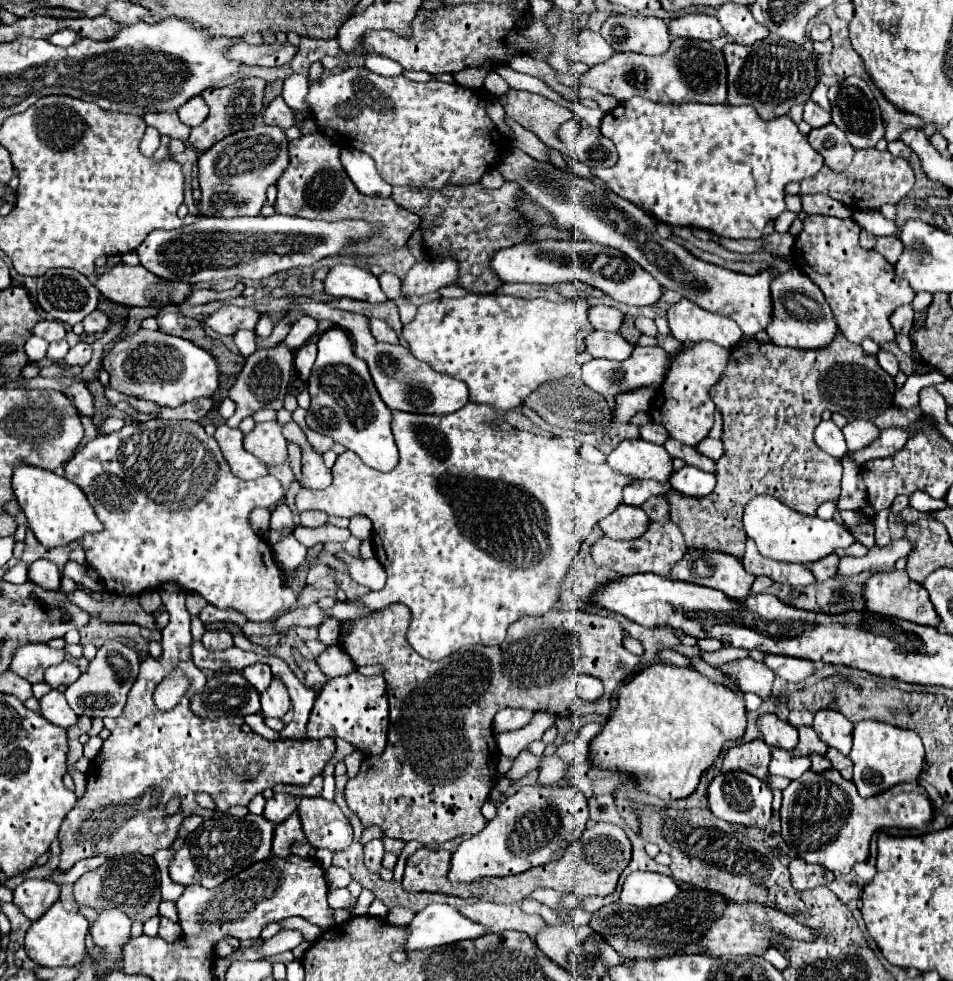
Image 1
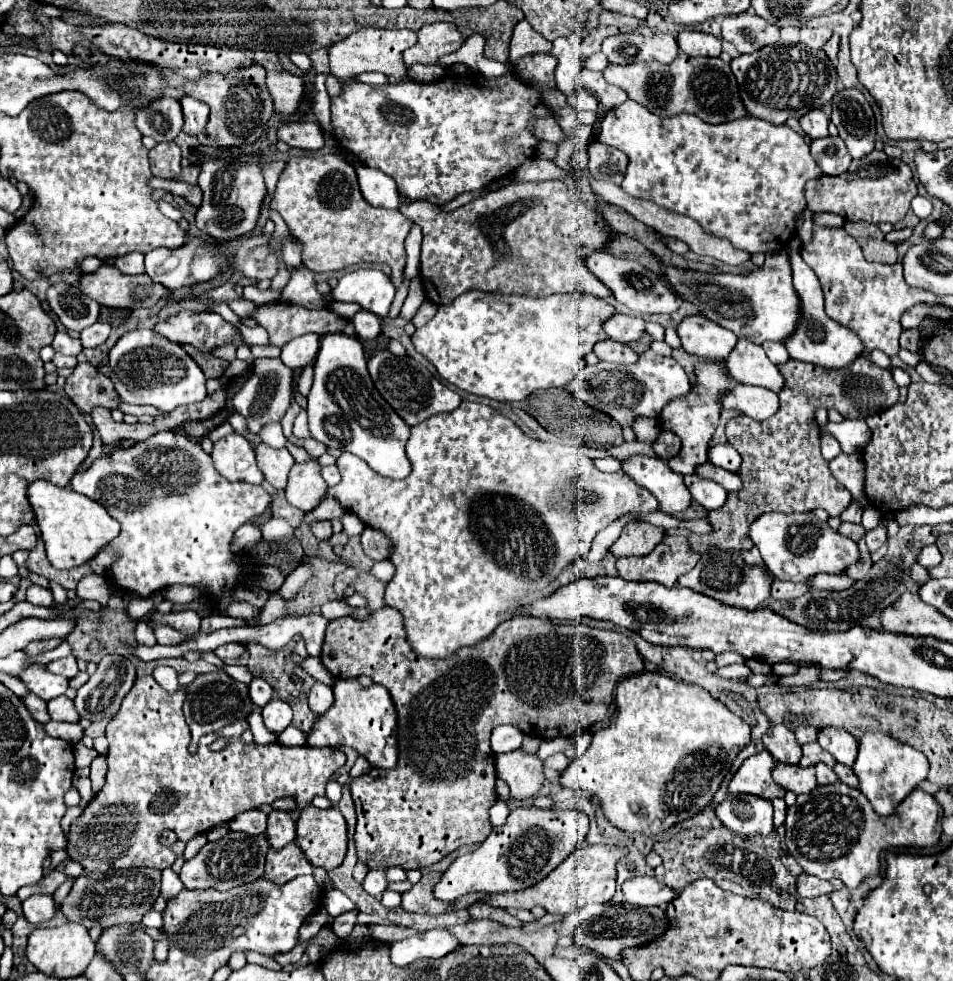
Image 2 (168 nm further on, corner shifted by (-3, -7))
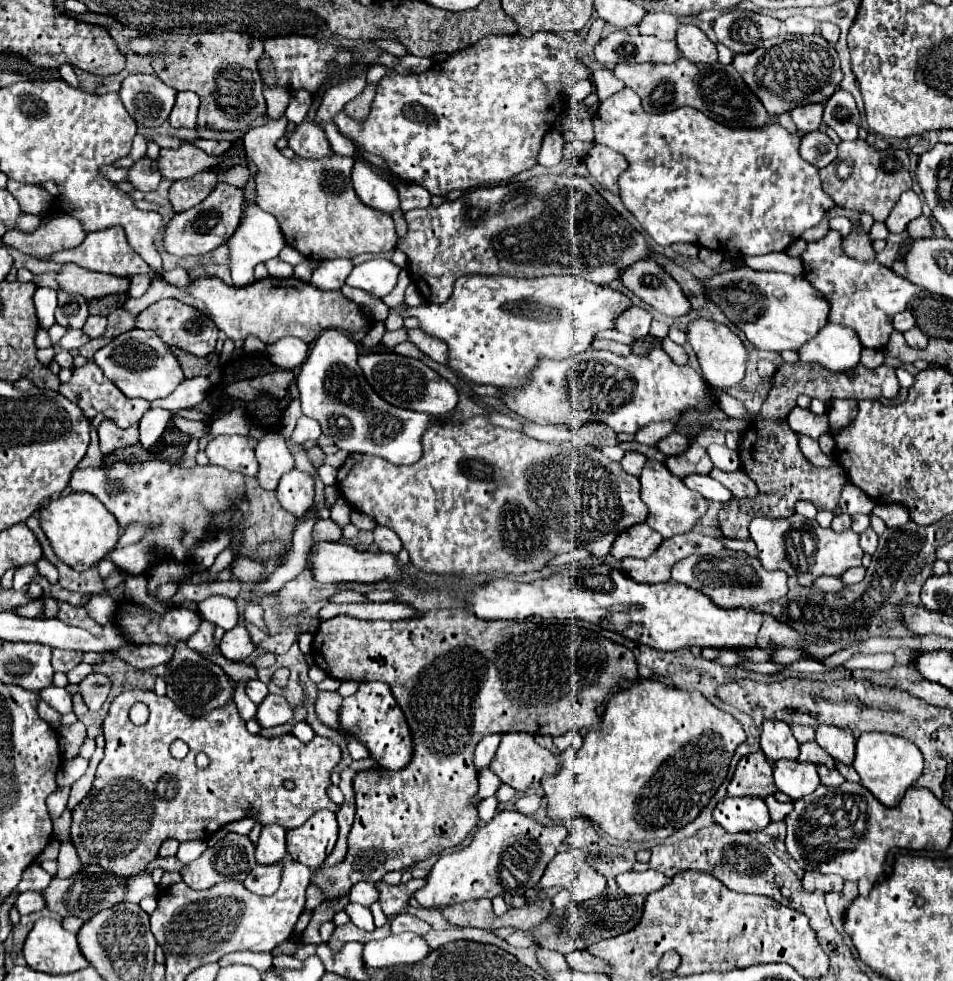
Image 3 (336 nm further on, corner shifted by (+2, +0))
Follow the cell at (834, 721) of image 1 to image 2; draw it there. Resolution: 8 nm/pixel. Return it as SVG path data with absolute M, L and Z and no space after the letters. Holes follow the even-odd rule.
M823 727L823 729L819 729L817 741L839 763L849 765L849 767L855 763L855 757L857 757L857 739L849 731L839 729L839 727Z

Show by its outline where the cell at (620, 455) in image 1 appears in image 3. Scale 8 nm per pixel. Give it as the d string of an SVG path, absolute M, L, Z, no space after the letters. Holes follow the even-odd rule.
M648 460L642 468L640 482L642 482L642 500L648 506L646 524L650 524L650 528L654 528L664 540L676 534L690 532L700 520L700 516L704 516L708 510L708 500L702 498L702 494L686 488L684 482L678 476L670 474L662 462Z

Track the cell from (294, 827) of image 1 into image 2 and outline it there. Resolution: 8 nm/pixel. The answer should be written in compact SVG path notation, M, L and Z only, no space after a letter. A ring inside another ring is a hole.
M295 841L291 845L285 845L283 849L279 849L279 853L275 853L275 849L271 849L267 853L265 877L275 881L277 885L287 883L289 877L307 875L307 873L311 873L311 863L307 861L307 857L303 855L303 851L299 849L299 845Z

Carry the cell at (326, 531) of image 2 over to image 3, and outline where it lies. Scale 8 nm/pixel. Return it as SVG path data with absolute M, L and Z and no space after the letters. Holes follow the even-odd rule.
M320 518L316 522L316 526L314 526L312 536L314 536L316 542L320 542L320 540L324 540L324 542L338 542L338 540L342 540L342 528L334 520L322 520Z

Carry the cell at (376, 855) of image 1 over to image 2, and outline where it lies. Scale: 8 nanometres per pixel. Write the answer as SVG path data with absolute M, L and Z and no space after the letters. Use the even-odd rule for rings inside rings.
M371 869L363 881L363 887L369 895L381 899L383 891L387 889L387 879L385 879L385 871L383 869Z

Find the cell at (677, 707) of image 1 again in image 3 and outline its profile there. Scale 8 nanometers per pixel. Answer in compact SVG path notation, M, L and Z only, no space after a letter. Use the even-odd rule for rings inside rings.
M636 680L610 698L602 714L602 726L588 732L578 750L568 748L562 752L558 774L540 782L546 814L552 820L568 820L576 816L588 818L620 842L664 840L696 820L726 780L734 750L744 740L746 734L740 722L728 712L718 710L700 692L678 690L658 680Z

